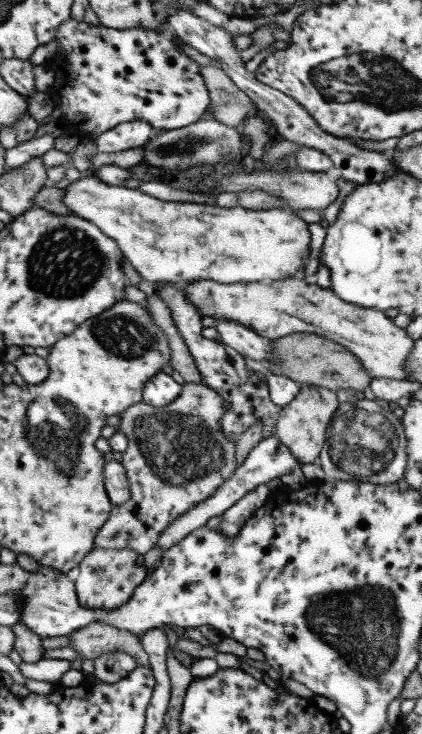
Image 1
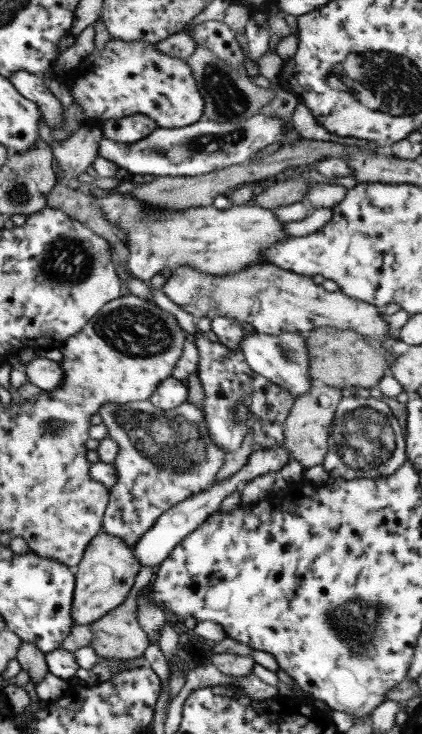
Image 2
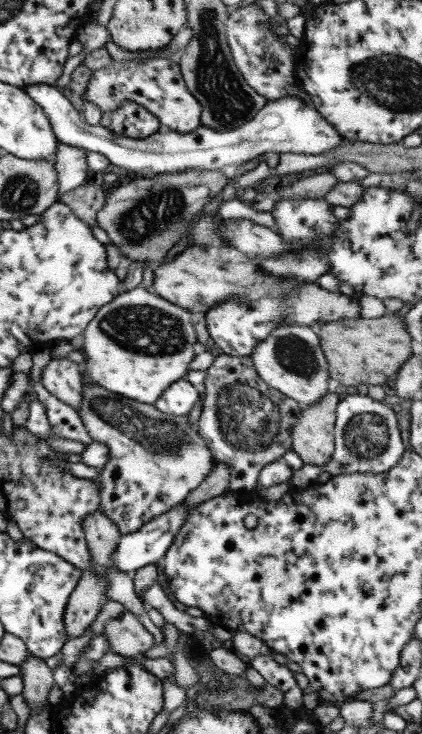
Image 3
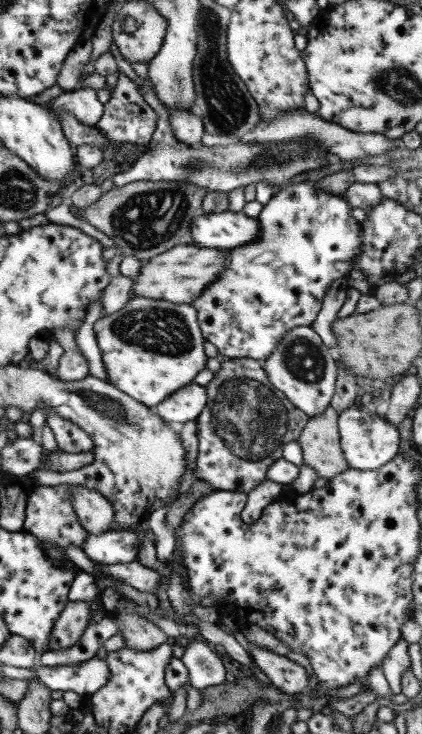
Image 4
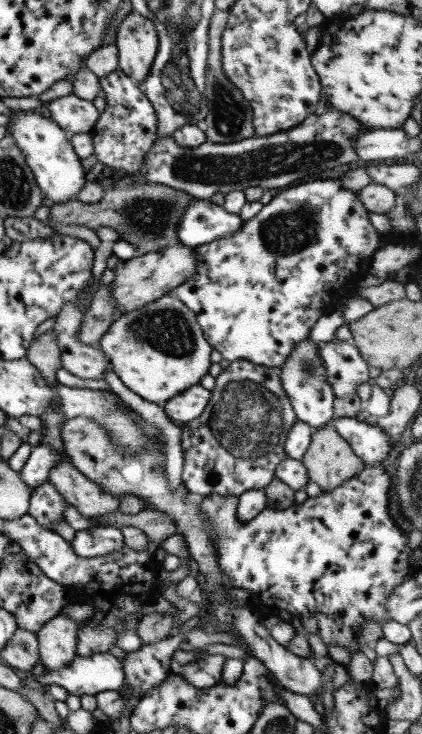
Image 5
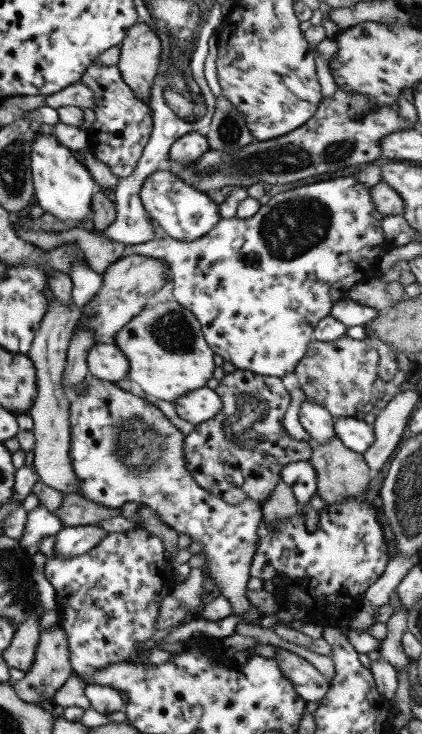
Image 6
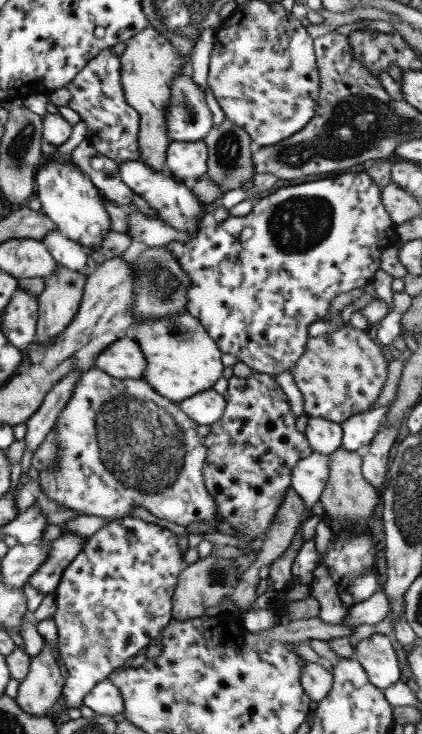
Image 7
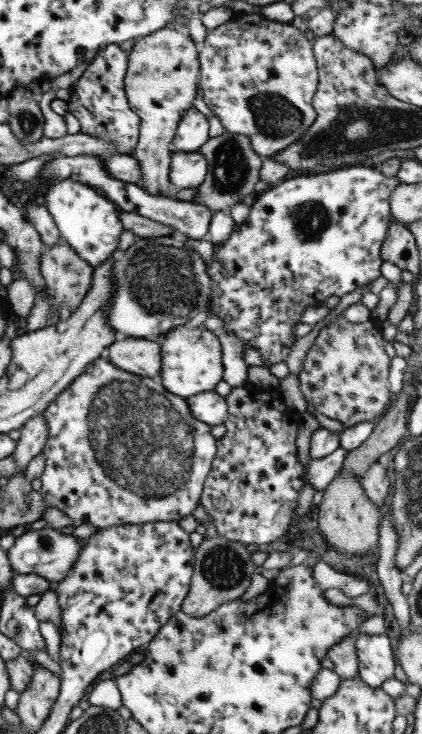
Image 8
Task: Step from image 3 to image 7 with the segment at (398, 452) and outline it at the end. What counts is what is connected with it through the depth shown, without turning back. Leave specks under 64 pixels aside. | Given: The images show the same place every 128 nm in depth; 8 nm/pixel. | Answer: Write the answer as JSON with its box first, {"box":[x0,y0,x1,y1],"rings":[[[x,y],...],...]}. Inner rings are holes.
{"box":[341,407,388,452],"rings":[[[381,407],[371,412],[356,414],[353,418],[346,420],[341,424],[343,429],[341,447],[352,452],[364,451],[377,436],[379,428],[388,412],[388,408]]]}

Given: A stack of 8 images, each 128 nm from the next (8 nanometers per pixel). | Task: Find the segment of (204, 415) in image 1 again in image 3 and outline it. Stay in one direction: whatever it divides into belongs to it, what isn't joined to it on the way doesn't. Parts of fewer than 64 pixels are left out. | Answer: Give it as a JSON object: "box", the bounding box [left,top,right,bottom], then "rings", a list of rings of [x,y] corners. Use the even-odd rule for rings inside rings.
{"box":[77,382,216,536],"rings":[[[94,382],[83,385],[81,402],[82,406],[77,413],[84,427],[93,441],[106,444],[109,450],[108,461],[91,481],[96,486],[100,486],[100,509],[113,524],[116,524],[122,536],[137,532],[153,518],[180,505],[216,465],[210,448],[198,433],[199,427],[191,428],[188,424],[188,416],[176,417],[166,414],[157,410],[154,405],[143,404],[127,396],[104,390]]]}

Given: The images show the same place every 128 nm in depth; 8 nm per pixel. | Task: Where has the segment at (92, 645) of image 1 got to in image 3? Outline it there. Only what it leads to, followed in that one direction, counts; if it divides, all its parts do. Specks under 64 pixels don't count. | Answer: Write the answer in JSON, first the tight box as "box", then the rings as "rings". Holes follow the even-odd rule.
{"box":[103,609,154,657],"rings":[[[126,609],[104,624],[103,634],[108,639],[112,652],[124,657],[142,656],[154,646],[154,636],[134,613]]]}

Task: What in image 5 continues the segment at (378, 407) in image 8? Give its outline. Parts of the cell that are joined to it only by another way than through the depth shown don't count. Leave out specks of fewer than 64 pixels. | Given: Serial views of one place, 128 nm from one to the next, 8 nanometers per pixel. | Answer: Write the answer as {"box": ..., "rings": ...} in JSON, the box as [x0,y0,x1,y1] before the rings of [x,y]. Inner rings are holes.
{"box":[320,339,370,418],"rings":[[[338,339],[320,345],[320,358],[326,364],[326,374],[328,374],[326,380],[332,386],[334,394],[333,412],[335,418],[357,417],[365,404],[360,400],[356,387],[364,384],[370,378],[368,361],[364,359],[360,349],[352,341],[338,341]]]}

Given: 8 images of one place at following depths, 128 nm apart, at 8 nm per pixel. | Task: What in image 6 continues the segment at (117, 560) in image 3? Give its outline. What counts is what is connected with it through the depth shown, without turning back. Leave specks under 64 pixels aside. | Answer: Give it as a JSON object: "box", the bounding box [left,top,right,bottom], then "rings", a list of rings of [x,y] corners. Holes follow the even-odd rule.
{"box":[54,525,108,558],"rings":[[[95,525],[70,526],[56,535],[54,554],[58,558],[74,558],[88,552],[108,533]]]}

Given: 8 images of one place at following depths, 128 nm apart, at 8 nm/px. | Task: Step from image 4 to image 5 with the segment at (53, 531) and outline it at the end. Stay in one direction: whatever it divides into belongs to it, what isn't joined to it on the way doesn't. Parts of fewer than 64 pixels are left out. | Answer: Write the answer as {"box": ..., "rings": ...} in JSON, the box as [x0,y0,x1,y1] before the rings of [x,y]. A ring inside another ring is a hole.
{"box":[28,482,66,530],"rings":[[[48,482],[33,489],[28,514],[34,517],[40,526],[46,530],[51,528],[51,524],[66,519],[64,510],[66,509],[64,497]]]}

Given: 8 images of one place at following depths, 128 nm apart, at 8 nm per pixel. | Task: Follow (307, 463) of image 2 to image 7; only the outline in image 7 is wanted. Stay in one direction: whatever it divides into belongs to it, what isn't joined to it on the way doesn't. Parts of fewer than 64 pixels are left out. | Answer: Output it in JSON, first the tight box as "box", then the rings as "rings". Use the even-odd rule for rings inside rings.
{"box":[320,447,380,530],"rings":[[[341,447],[329,455],[329,460],[331,462],[329,463],[328,484],[320,497],[328,525],[336,528],[358,527],[358,530],[362,530],[363,527],[366,527],[366,520],[372,518],[380,495],[379,491],[372,484],[368,484],[366,478],[361,474],[362,452],[347,453]]]}

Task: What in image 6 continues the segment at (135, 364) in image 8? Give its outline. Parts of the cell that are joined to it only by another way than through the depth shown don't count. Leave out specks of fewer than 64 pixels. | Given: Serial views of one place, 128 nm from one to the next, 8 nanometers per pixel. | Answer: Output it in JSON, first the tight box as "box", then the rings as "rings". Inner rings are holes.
{"box":[86,343,128,383],"rings":[[[116,343],[94,344],[88,352],[86,364],[90,376],[100,380],[115,383],[128,376],[128,357]]]}

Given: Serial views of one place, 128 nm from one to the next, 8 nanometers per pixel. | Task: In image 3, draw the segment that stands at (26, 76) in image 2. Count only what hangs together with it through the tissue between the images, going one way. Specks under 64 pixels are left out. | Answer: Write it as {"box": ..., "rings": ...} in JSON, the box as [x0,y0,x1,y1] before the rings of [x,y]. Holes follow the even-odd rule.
{"box":[23,83,348,174],"rings":[[[36,83],[23,90],[42,107],[59,142],[100,153],[106,156],[110,163],[129,171],[142,172],[150,169],[155,174],[181,173],[190,169],[216,171],[224,166],[244,164],[254,157],[273,152],[324,154],[330,148],[334,150],[348,141],[336,127],[328,124],[314,107],[291,96],[267,101],[250,122],[245,122],[236,130],[220,132],[201,124],[192,132],[161,129],[151,137],[135,139],[114,134],[102,124],[90,125],[55,85]]]}

